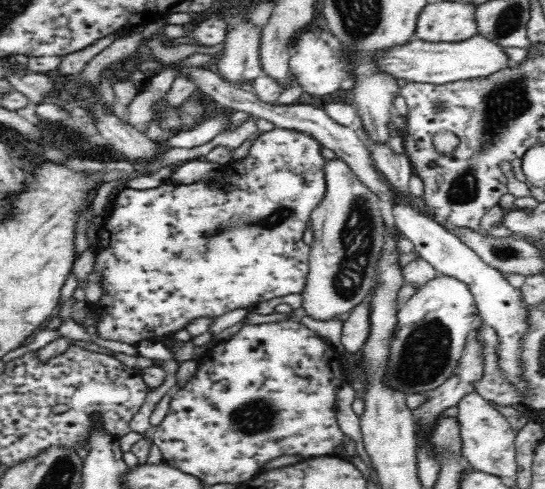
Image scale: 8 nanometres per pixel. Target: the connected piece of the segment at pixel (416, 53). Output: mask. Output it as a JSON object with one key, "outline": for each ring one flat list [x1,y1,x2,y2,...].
{"outline":[[478,34,457,43,431,43,415,38,405,46,394,47,380,60,384,72,394,79,435,85,491,76,508,64,512,63,504,56,502,47]]}

